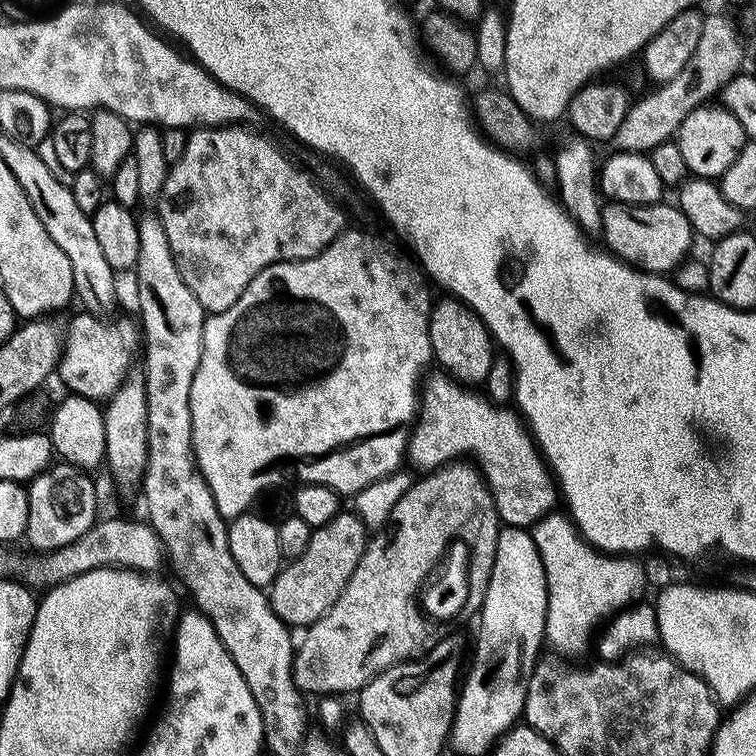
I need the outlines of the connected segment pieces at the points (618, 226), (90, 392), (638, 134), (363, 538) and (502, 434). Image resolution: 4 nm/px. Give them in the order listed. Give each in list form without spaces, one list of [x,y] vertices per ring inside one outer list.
[[[612,202],[603,209],[603,233],[607,247],[612,254],[623,260],[625,264],[631,264],[643,271],[653,274],[672,274],[676,269],[689,259],[694,233],[692,223],[686,218],[686,214],[678,206],[672,208],[668,202],[658,204],[641,204],[639,202]]]
[[[87,310],[81,313],[81,316],[73,318],[72,325],[67,325],[58,377],[68,387],[69,393],[76,393],[95,402],[104,402],[121,388],[132,359],[135,356],[137,359],[138,349],[142,344],[142,332],[137,321],[132,321],[128,316],[108,320],[112,318],[101,318]]]
[[[709,13],[703,22],[702,35],[690,62],[682,68],[681,73],[659,85],[658,90],[629,107],[626,118],[613,136],[613,147],[617,151],[646,154],[667,143],[679,131],[686,115],[719,95],[721,89],[741,73],[744,44],[738,32],[737,23],[733,23],[726,15]]]
[[[341,510],[326,522],[326,526],[313,529],[307,550],[283,565],[275,582],[269,585],[268,597],[280,620],[292,628],[307,628],[324,616],[341,596],[354,567],[361,561],[369,542],[369,532],[369,526],[352,510]]]
[[[447,374],[439,375],[429,380],[427,377],[423,385],[418,419],[408,441],[407,463],[422,470],[435,470],[471,457],[487,480],[500,520],[513,528],[531,529],[557,507],[558,484],[527,423],[519,411],[493,404],[479,391]]]

